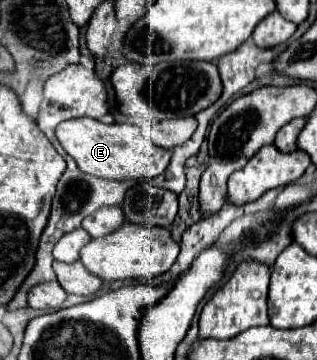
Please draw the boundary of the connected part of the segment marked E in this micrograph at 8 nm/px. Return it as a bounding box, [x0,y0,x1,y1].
[56,117,172,181]

